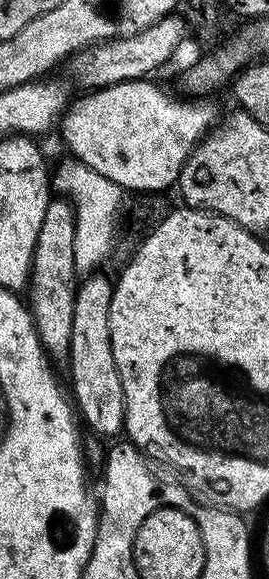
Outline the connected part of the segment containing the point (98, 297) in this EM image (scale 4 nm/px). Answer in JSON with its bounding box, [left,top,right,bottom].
[66,273,124,435]

